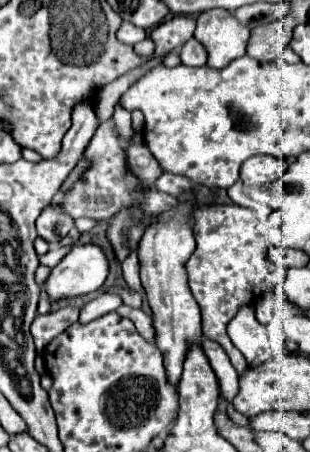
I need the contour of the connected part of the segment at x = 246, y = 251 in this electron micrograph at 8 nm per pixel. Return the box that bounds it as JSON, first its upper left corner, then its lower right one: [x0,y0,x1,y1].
[186,204,286,374]

